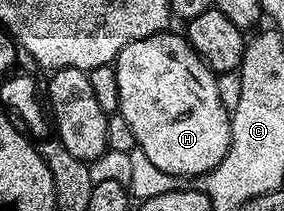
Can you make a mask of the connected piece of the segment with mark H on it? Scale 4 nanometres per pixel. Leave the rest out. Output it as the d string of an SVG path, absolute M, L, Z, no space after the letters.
M164 31L157 35L149 35L145 39L137 39L133 43L129 43L129 47L125 47L115 58L113 64L117 75L118 112L125 119L125 123L129 123L129 127L135 136L136 146L140 150L143 148L143 153L147 156L147 161L153 168L160 169L163 173L172 173L175 177L192 177L192 179L195 179L200 175L210 173L217 167L217 163L221 163L221 159L225 159L227 148L231 146L231 115L221 103L221 97L217 95L217 75L215 72L200 59L197 51L190 45L182 32L171 32Z

